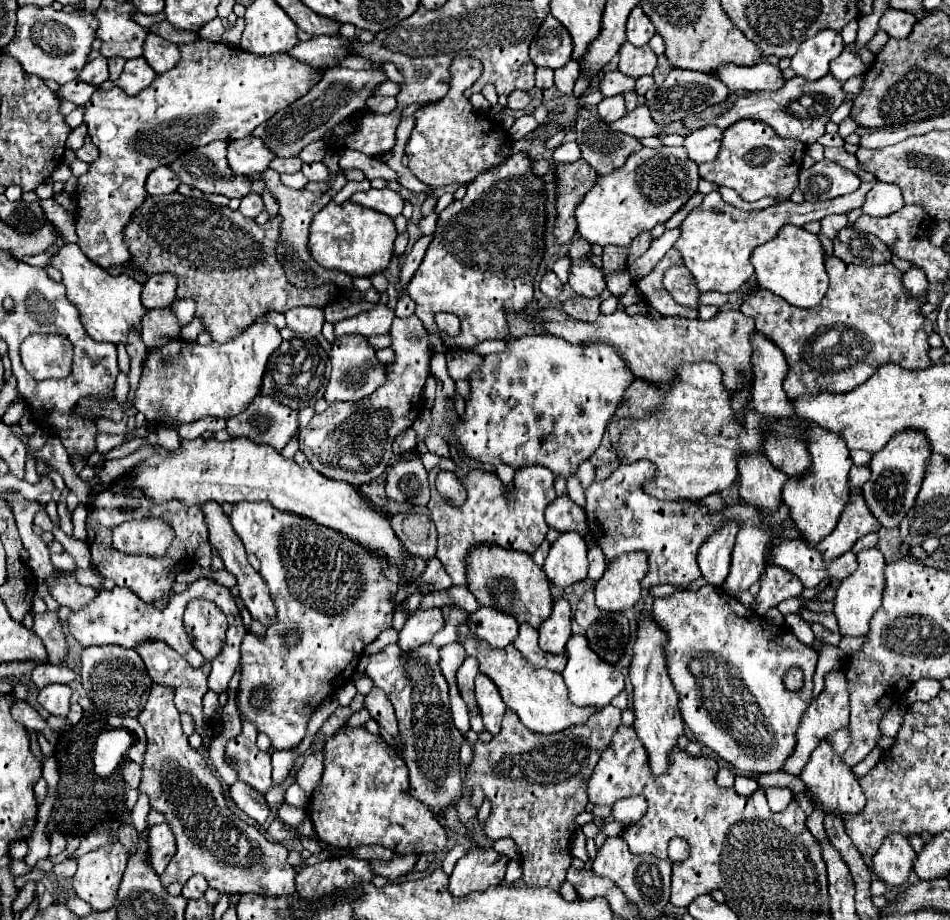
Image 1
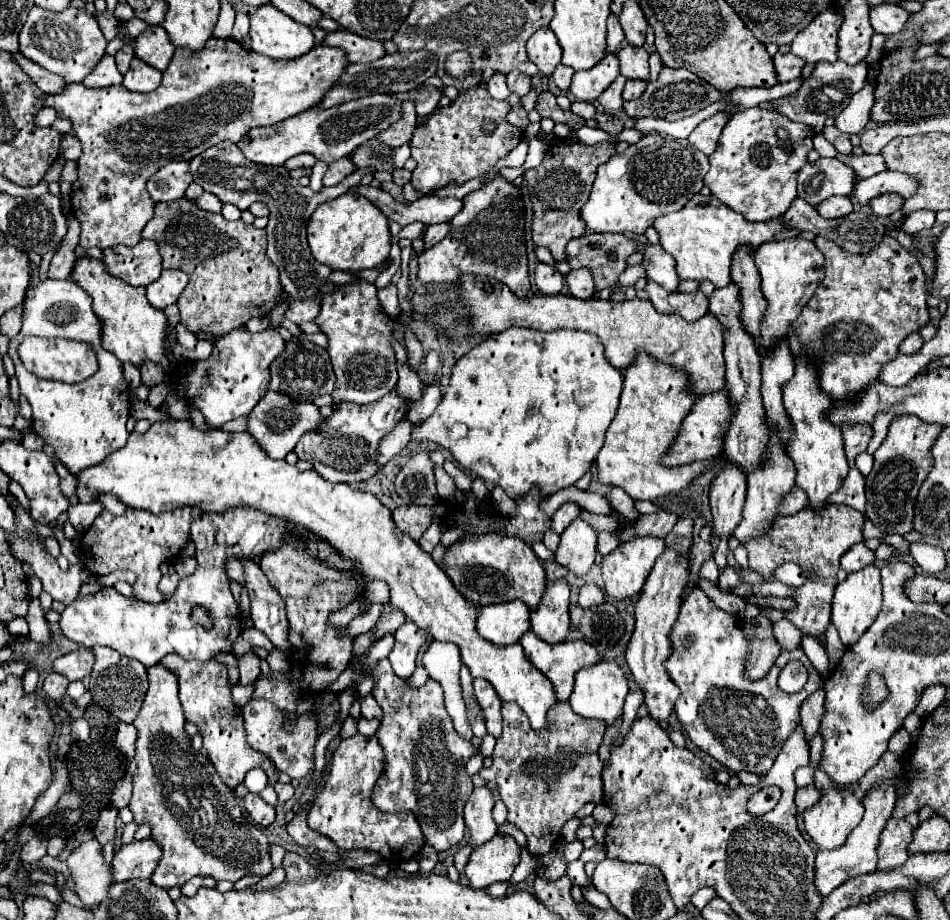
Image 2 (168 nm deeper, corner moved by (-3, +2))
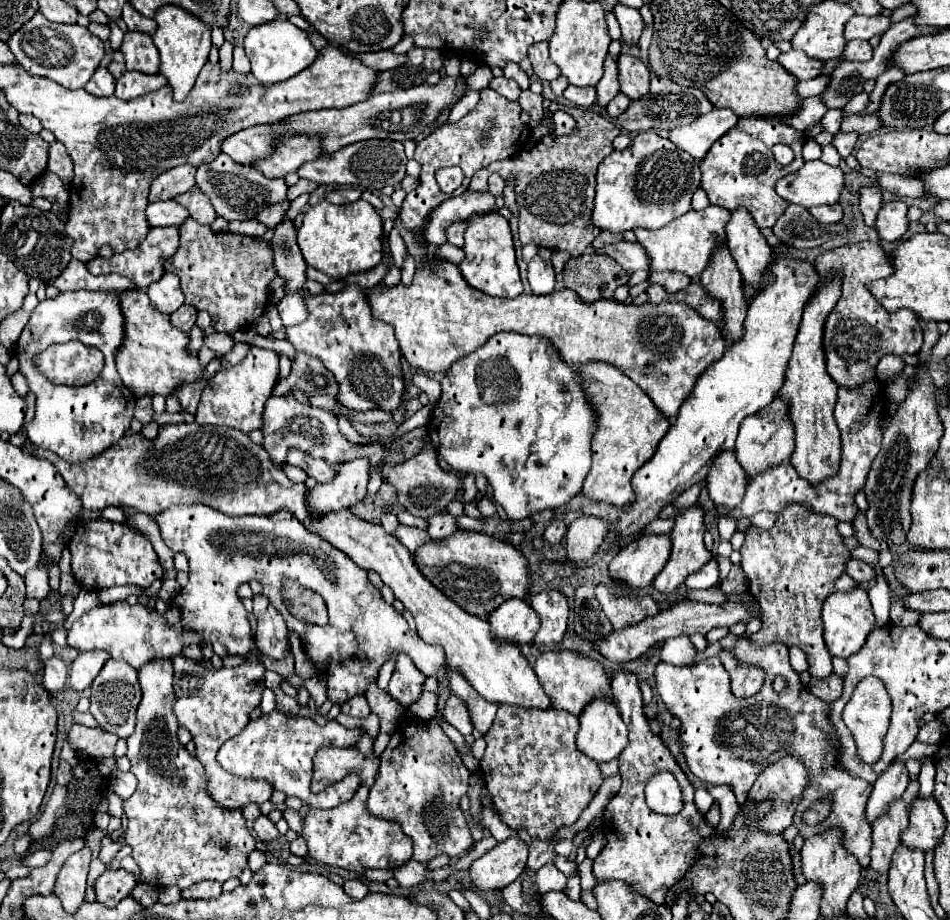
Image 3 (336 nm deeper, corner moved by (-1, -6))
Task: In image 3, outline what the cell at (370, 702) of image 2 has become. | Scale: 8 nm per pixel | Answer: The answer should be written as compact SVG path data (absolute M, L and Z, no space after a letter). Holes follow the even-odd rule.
M353 696L345 704L341 704L341 712L347 716L355 716L355 718L365 718L371 714L365 696Z

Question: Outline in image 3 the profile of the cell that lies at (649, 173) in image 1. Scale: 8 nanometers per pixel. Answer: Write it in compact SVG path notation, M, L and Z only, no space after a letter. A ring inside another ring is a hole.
M653 130L641 132L625 150L613 150L597 170L593 224L609 232L633 228L661 228L691 210L691 196L699 188L699 164Z

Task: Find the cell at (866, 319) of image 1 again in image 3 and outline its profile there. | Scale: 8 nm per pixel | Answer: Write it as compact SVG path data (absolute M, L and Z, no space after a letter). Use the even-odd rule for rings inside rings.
M865 240L865 242L853 244L853 246L841 246L835 250L827 250L817 258L815 268L823 276L829 276L835 270L843 272L841 298L839 298L837 306L833 308L833 312L829 314L829 318L825 322L825 334L823 334L827 372L837 382L837 386L861 386L863 382L867 382L869 378L875 376L875 366L885 354L917 354L919 352L919 348L923 344L923 330L917 322L917 316L911 310L899 310L897 314L889 314L879 302L875 302L875 298L869 294L869 290L865 290L865 284L869 284L871 280L887 278L893 272L887 254L883 252L883 248L877 242Z

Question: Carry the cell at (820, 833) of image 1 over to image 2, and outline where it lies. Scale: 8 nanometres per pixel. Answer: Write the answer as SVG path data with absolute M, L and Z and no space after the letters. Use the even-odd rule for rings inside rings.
M891 786L883 788L883 790L873 790L871 794L867 794L863 798L863 806L865 806L865 816L861 820L861 824L855 828L855 842L847 842L841 848L835 850L817 850L817 886L819 892L823 896L831 894L835 888L839 888L839 884L847 882L849 878L855 878L859 874L871 874L877 870L877 844L879 844L879 834L883 830L883 826L887 824L887 820L891 818L891 810L895 806L895 790L891 790Z

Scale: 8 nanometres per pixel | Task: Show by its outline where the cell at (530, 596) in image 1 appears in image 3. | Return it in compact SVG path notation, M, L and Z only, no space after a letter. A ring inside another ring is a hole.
M457 530L439 542L429 540L415 550L413 560L419 572L433 586L437 586L439 592L443 592L465 612L479 618L487 618L509 598L525 600L529 592L529 570L525 556L515 546L483 532Z

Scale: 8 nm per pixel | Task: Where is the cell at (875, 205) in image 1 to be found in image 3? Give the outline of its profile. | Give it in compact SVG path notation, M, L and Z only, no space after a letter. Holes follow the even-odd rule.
M891 200L881 206L875 220L875 232L881 242L895 242L907 232L907 210L909 206L903 200Z

